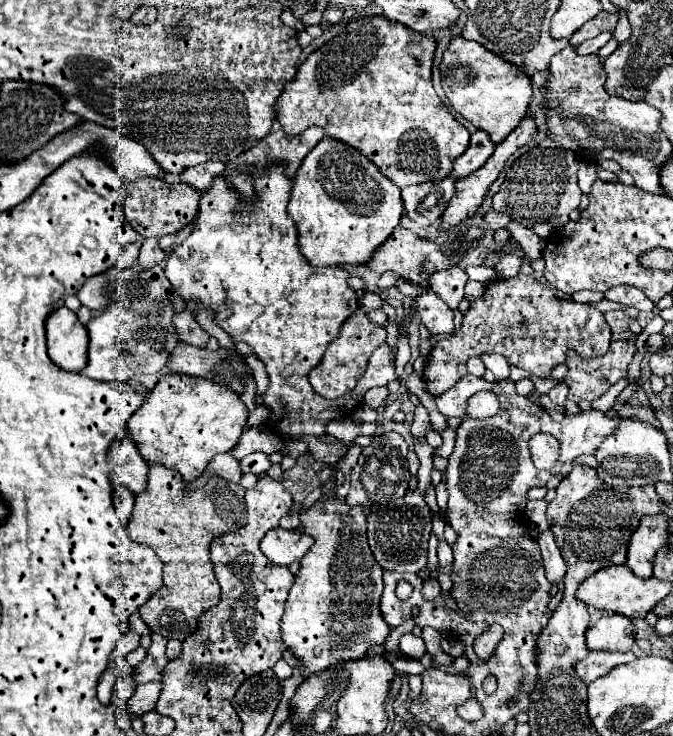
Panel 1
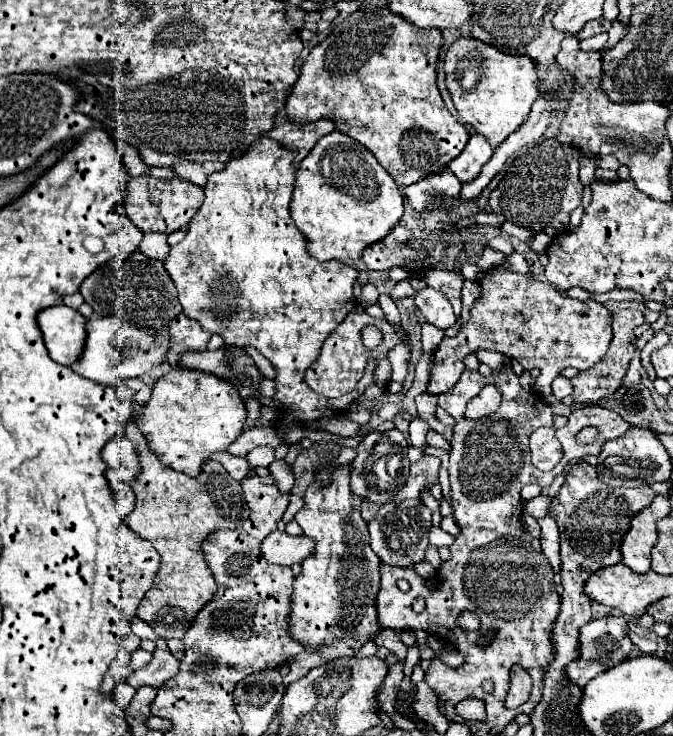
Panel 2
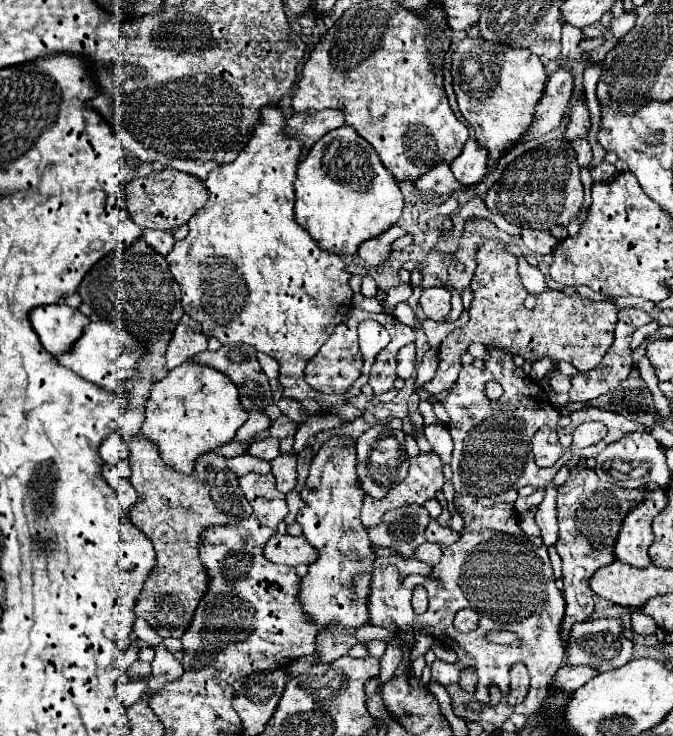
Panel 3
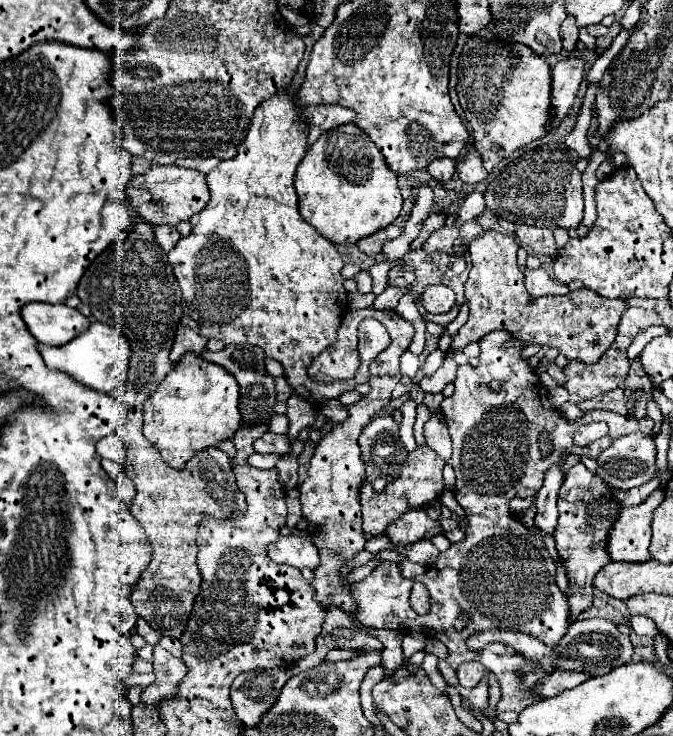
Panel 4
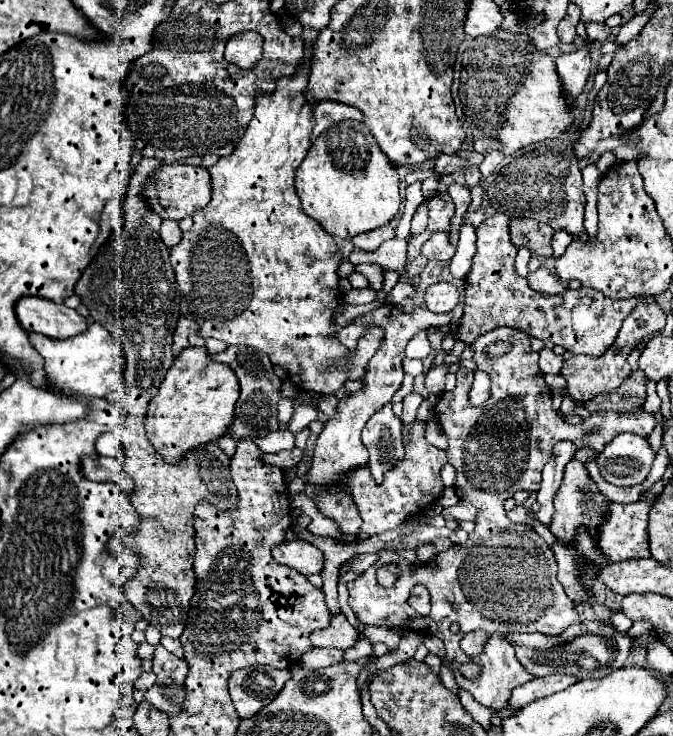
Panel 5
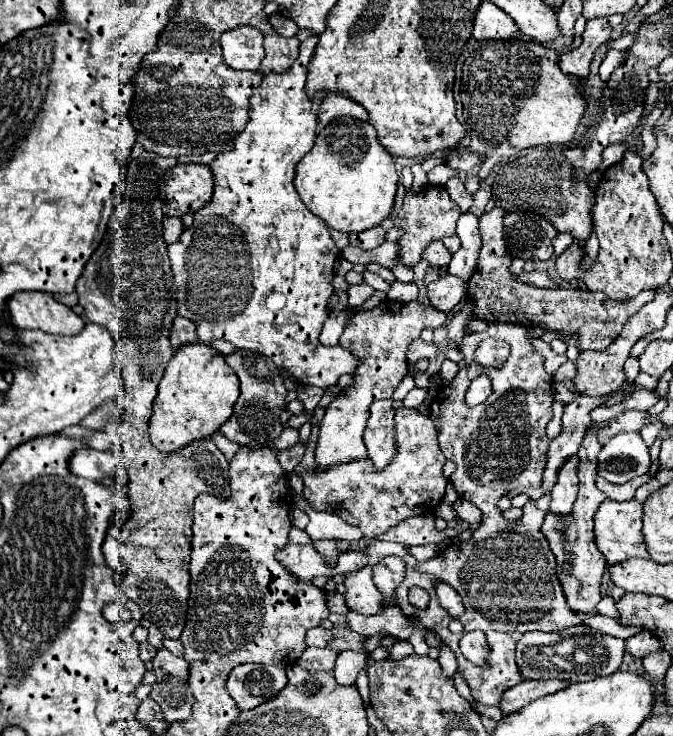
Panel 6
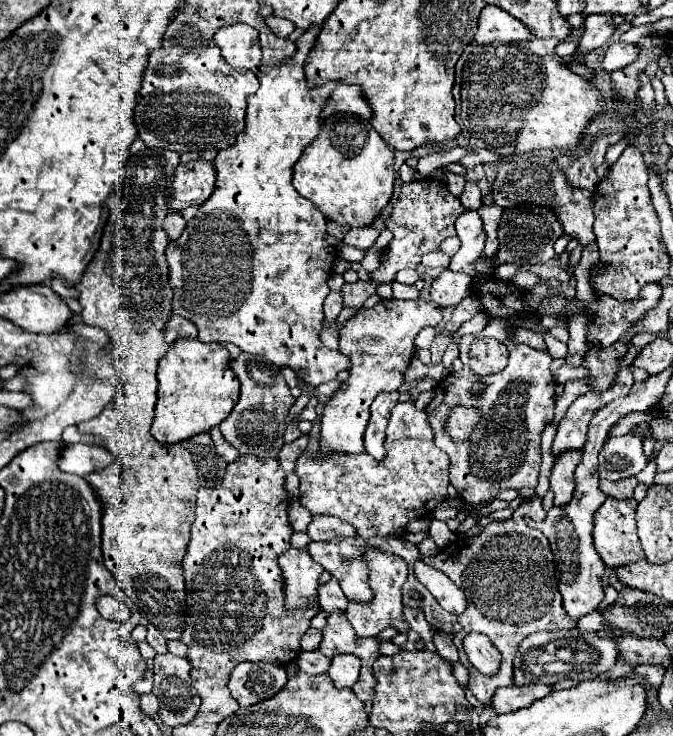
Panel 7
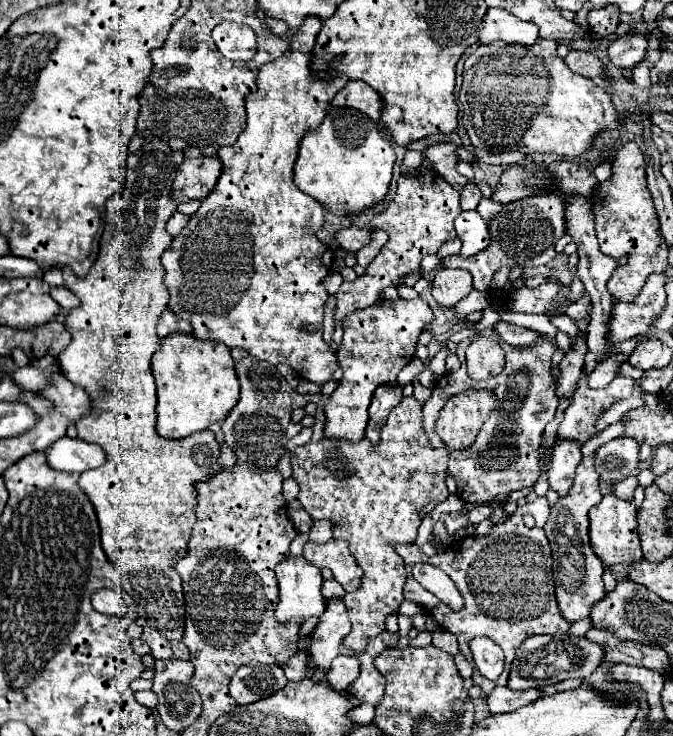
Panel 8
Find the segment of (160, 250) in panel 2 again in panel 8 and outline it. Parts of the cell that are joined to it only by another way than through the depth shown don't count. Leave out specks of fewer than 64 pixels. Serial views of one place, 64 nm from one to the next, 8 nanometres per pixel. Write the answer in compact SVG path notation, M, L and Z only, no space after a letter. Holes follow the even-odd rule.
M174 212L174 214L170 216L170 220L166 222L168 234L170 234L170 236L178 236L180 230L186 226L186 222L188 222L188 216L184 216L184 214L180 214L180 212Z

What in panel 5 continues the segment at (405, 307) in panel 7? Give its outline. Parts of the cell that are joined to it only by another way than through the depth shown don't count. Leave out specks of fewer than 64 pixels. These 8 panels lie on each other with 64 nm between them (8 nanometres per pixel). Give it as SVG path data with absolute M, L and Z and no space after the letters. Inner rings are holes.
M384 304L382 308L374 310L374 312L368 312L368 314L362 314L358 318L354 318L354 322L346 328L342 328L338 332L338 340L346 346L346 348L356 348L356 342L360 338L360 334L364 334L364 330L368 326L380 326L384 332L386 332L386 338L380 346L380 350L376 352L376 356L368 362L368 372L364 376L364 390L352 394L350 398L346 400L340 400L338 404L338 410L336 410L336 416L330 418L322 430L322 434L318 436L318 442L316 442L316 450L314 450L314 456L312 456L312 466L306 474L306 486L312 484L316 488L320 488L320 494L312 496L312 502L316 504L318 512L324 514L326 518L334 520L336 526L338 526L338 534L340 534L340 540L346 542L346 544L356 544L360 542L360 526L362 526L362 518L358 514L358 508L352 500L352 496L340 488L340 480L344 480L344 476L356 468L362 468L368 464L368 452L360 440L360 432L362 428L366 426L366 422L370 420L370 416L374 412L378 412L384 404L388 404L394 396L394 392L400 388L402 384L402 376L404 376L404 370L402 370L402 360L404 360L404 348L408 344L408 340L418 334L422 328L428 330L430 326L436 326L436 328L442 328L442 326L448 326L452 322L452 314L434 314L434 312L428 312L428 310L420 310L416 308L414 314L406 314L402 312L398 306L390 306L390 304Z

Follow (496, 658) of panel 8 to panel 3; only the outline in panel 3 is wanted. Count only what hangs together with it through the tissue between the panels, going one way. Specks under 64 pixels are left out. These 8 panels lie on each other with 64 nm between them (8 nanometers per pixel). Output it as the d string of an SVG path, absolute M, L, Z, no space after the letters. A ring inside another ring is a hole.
M596 618L588 620L586 624L574 624L564 658L566 664L592 664L598 672L606 672L620 668L632 658L632 642L624 636L620 618ZM492 630L487 633L487 637L490 641L497 644L520 644L518 636L516 634L506 630Z

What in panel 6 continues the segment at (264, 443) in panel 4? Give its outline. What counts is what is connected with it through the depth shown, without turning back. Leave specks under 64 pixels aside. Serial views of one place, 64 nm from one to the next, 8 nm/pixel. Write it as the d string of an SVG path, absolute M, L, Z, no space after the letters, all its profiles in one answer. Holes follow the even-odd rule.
M286 426L286 428L282 430L282 434L280 434L276 440L272 440L270 448L274 448L274 450L284 450L284 448L294 446L296 442L298 442L298 430Z

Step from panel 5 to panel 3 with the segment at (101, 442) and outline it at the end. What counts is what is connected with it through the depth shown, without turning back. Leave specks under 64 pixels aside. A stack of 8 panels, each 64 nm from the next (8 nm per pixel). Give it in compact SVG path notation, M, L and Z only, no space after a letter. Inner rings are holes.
M118 432L104 440L104 462L106 464L112 464L112 466L124 464L124 460L128 460L128 454L130 450Z

